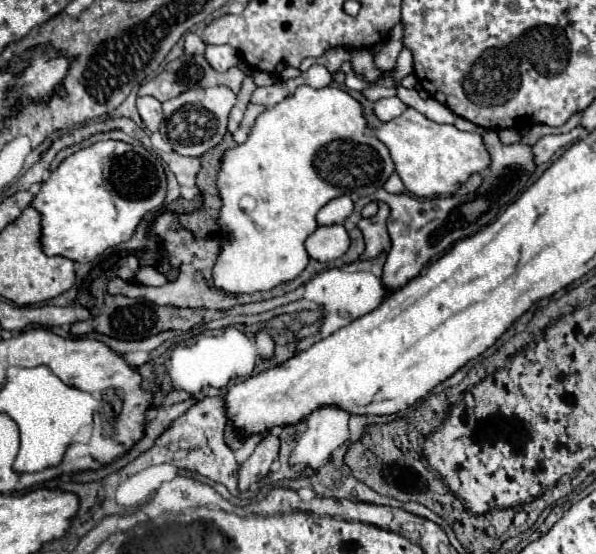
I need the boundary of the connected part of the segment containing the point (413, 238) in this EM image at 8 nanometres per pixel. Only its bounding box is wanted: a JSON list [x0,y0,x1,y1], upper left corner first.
[373,132,535,290]

